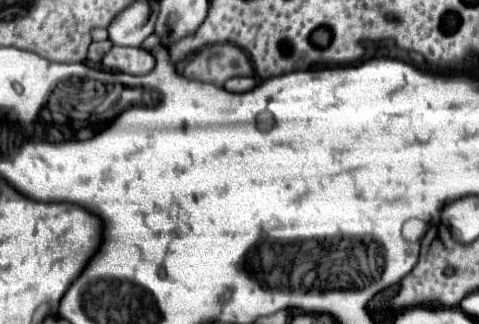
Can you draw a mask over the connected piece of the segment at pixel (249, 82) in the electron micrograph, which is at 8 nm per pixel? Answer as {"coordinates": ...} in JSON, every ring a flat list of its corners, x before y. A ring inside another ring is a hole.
{"coordinates":[[230,78,224,88,230,90,230,92,248,92,256,86,256,80,254,78]]}

